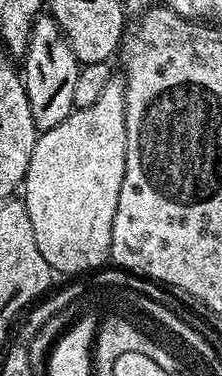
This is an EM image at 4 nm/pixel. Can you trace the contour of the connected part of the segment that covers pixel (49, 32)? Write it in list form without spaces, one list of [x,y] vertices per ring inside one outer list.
[[[38,16],[29,35],[29,48],[23,57],[23,79],[27,102],[31,106],[31,118],[38,133],[51,130],[73,113],[75,102],[75,82],[79,78],[80,62],[75,58],[67,38],[52,16]]]

